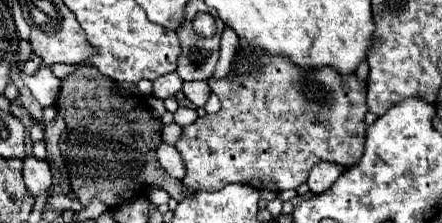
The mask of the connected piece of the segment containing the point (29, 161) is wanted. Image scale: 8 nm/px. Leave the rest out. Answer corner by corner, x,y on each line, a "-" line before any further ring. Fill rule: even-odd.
27,155
23,159
23,179
27,189
33,195
39,195
41,191
47,191
51,187
51,165
47,159
37,159
33,155

